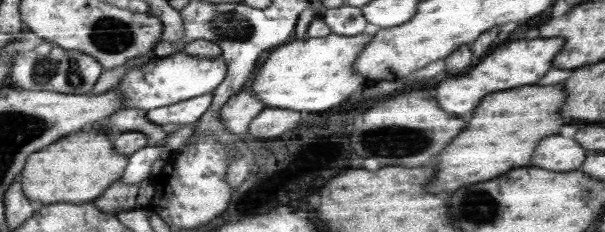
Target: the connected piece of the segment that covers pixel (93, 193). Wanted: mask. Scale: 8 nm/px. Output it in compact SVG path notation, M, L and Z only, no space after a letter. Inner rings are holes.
M88 127L67 135L42 151L30 154L25 169L18 177L23 191L31 201L39 201L43 205L55 205L57 202L90 203L101 197L114 182L123 177L127 162L130 161L129 157L115 151L114 143L107 136L103 128Z

